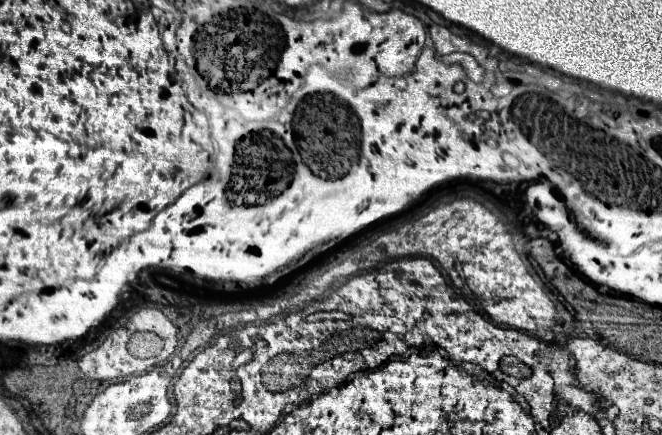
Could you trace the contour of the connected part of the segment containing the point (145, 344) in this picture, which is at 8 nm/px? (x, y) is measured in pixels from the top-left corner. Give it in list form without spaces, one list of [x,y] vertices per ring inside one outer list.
[[[138,327],[132,331],[132,337],[126,343],[128,355],[136,359],[154,359],[164,347],[164,341],[150,331],[138,331]]]

